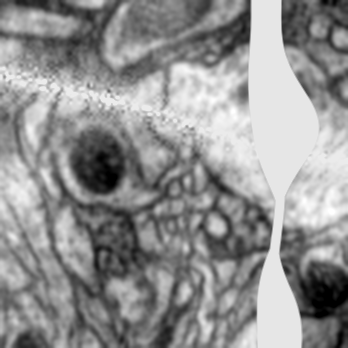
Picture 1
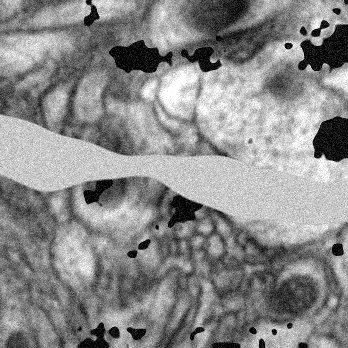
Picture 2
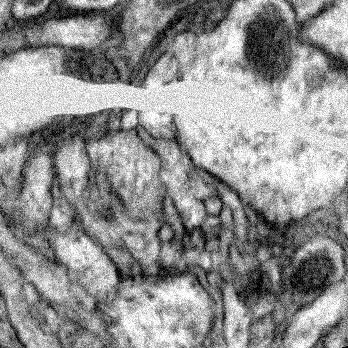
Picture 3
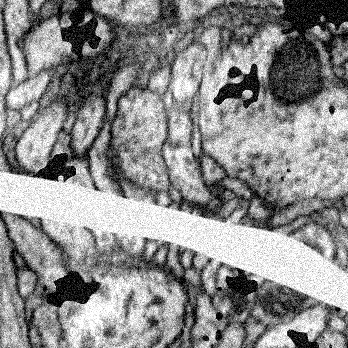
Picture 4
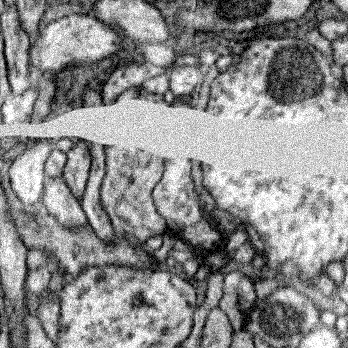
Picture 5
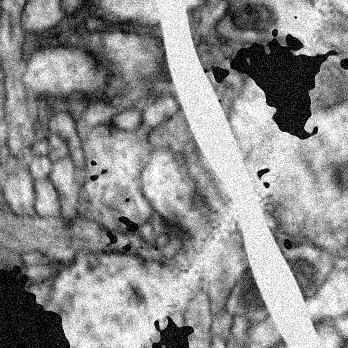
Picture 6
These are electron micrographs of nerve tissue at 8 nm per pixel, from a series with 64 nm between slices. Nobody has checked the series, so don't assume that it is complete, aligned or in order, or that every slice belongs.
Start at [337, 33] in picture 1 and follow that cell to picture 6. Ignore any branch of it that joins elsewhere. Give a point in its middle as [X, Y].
[340, 41]

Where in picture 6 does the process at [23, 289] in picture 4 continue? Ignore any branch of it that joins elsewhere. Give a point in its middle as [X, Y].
[40, 273]

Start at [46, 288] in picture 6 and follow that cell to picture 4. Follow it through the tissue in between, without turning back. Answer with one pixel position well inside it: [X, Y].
[45, 320]

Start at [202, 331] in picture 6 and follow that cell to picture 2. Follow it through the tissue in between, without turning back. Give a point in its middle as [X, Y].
[211, 311]

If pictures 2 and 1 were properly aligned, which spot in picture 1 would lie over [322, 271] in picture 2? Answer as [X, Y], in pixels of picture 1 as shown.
[341, 258]

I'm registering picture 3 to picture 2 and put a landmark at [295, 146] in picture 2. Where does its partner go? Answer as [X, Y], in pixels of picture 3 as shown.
[284, 146]

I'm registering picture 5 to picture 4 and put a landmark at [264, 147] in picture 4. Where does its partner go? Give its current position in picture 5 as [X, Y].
[256, 189]

